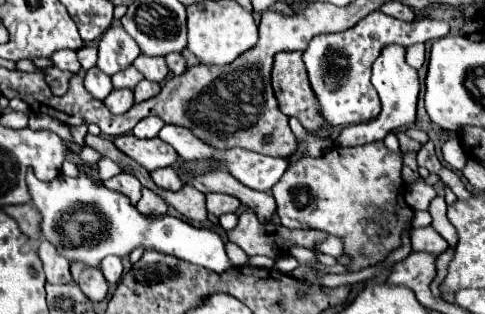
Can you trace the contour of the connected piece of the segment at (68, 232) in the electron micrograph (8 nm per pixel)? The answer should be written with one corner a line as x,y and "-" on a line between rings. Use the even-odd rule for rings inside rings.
28,169
26,183
32,205
42,215
42,239
56,245
56,251
70,263
84,261
86,265
98,267
100,261
108,255
124,257
130,255
136,247
144,247
158,253
174,255
216,273
222,273
230,267
224,243
214,231
192,227
190,223
172,215
162,215
154,219
146,217
136,209
136,205
132,205
132,201
128,201
128,197
104,187
102,181
96,181
84,169
80,169
78,177
68,177
60,173
56,181
40,181
34,171

